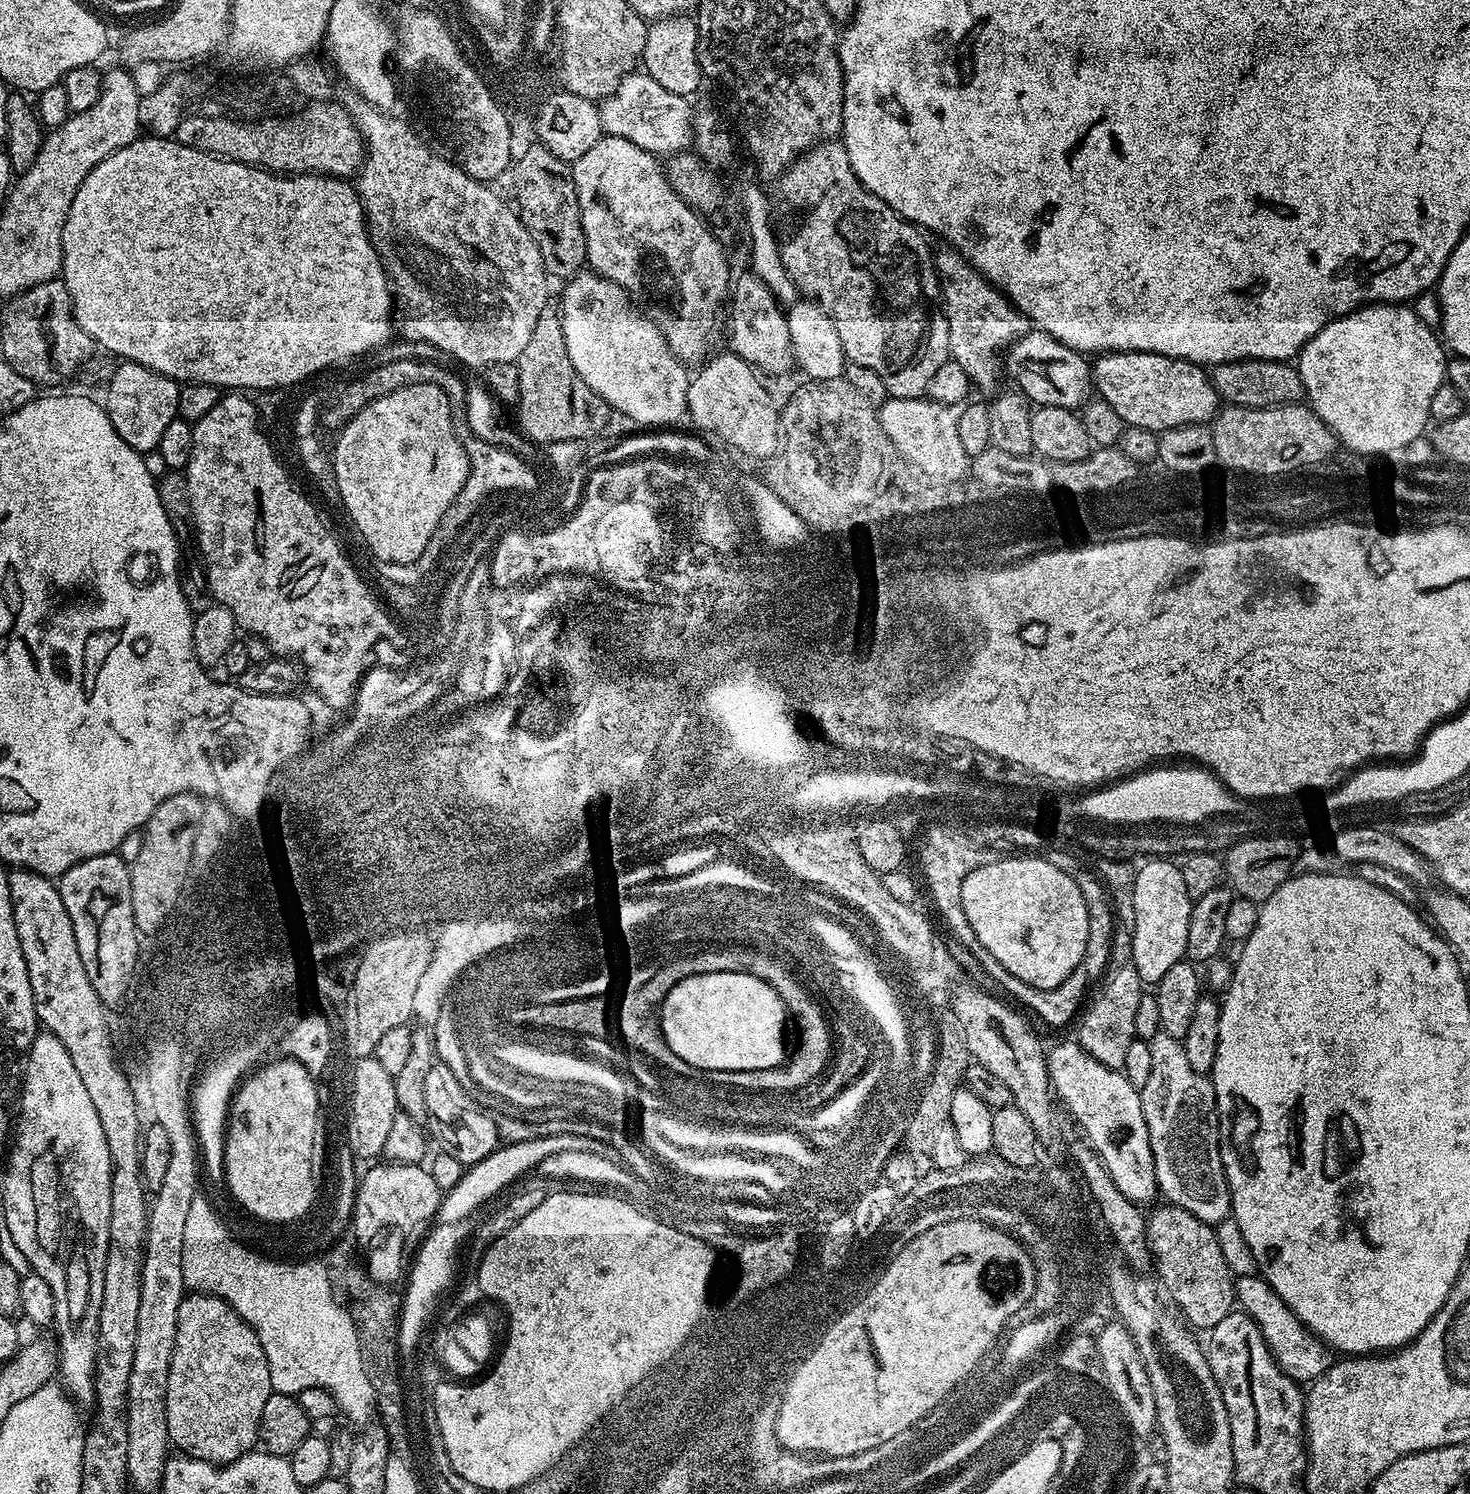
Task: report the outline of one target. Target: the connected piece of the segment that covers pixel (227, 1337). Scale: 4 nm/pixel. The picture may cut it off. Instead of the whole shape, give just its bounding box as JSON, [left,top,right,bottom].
[166,1292,272,1466]

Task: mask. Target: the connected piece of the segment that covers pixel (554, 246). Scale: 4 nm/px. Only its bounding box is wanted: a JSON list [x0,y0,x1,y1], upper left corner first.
[510,142,588,282]

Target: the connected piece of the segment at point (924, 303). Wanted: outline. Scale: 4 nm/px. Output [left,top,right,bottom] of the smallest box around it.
[771,138,950,398]

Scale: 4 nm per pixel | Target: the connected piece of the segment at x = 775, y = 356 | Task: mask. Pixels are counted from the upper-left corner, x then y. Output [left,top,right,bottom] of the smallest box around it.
[728,270,792,374]

